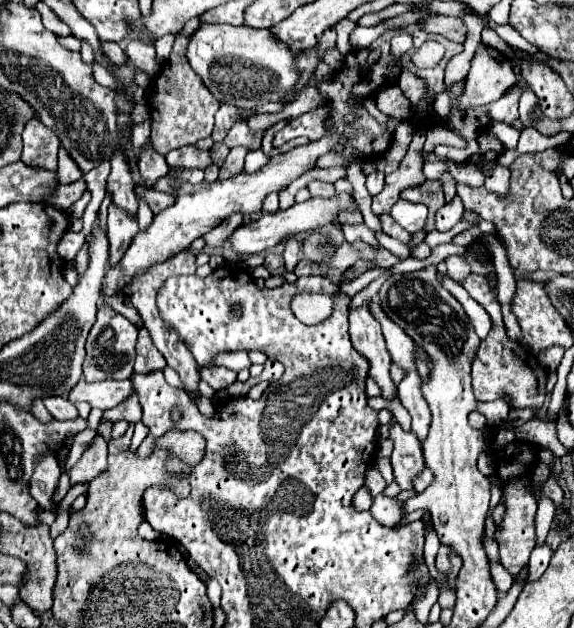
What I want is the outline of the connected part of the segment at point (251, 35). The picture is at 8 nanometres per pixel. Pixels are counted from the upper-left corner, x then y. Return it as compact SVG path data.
M201 25L187 47L187 59L191 67L201 75L207 89L221 101L235 105L239 109L257 109L269 101L281 101L301 79L301 71L297 67L297 57L289 45L279 41L269 29L253 29L247 25Z

